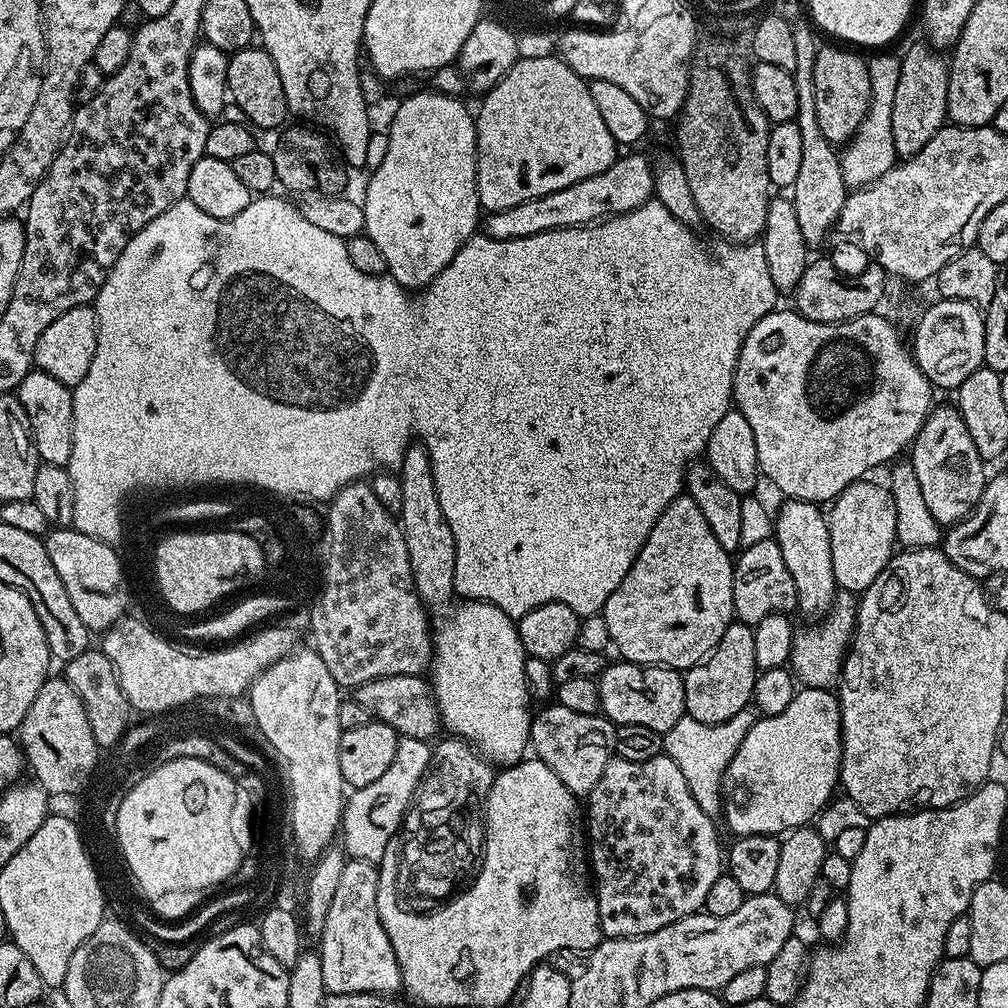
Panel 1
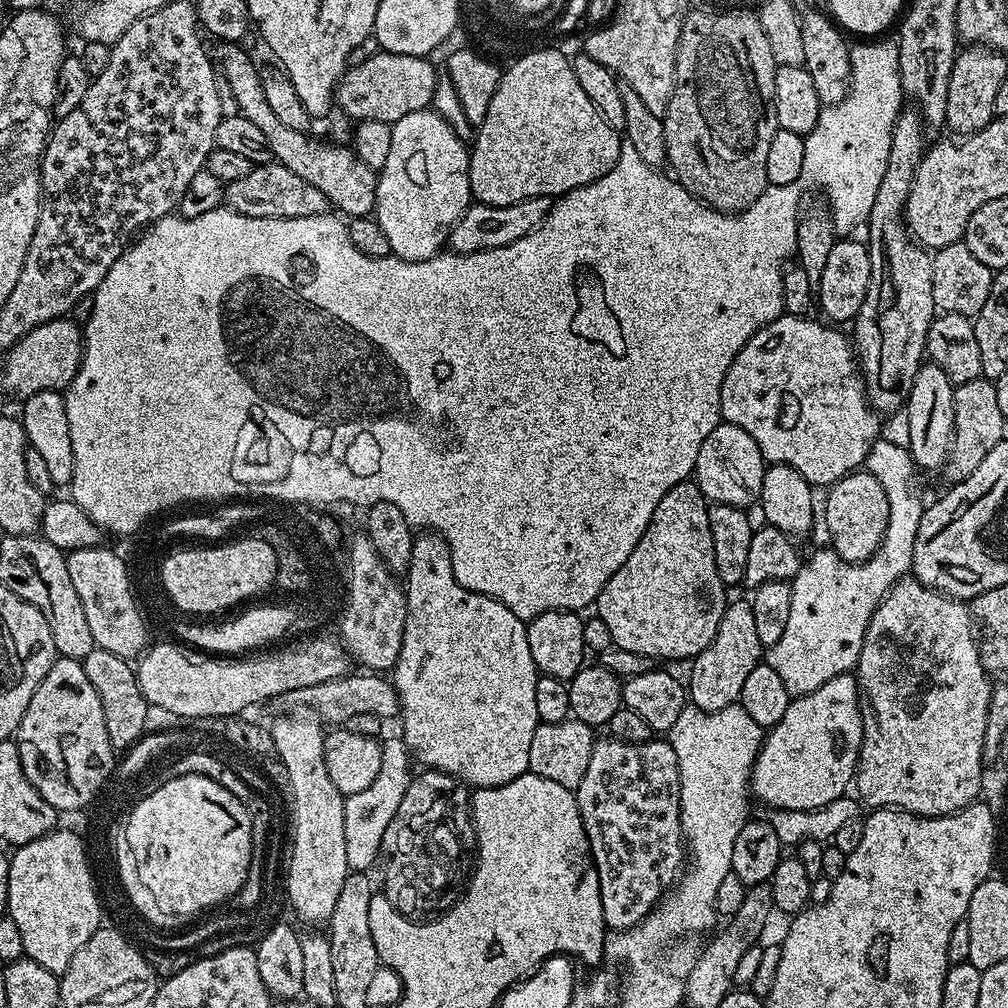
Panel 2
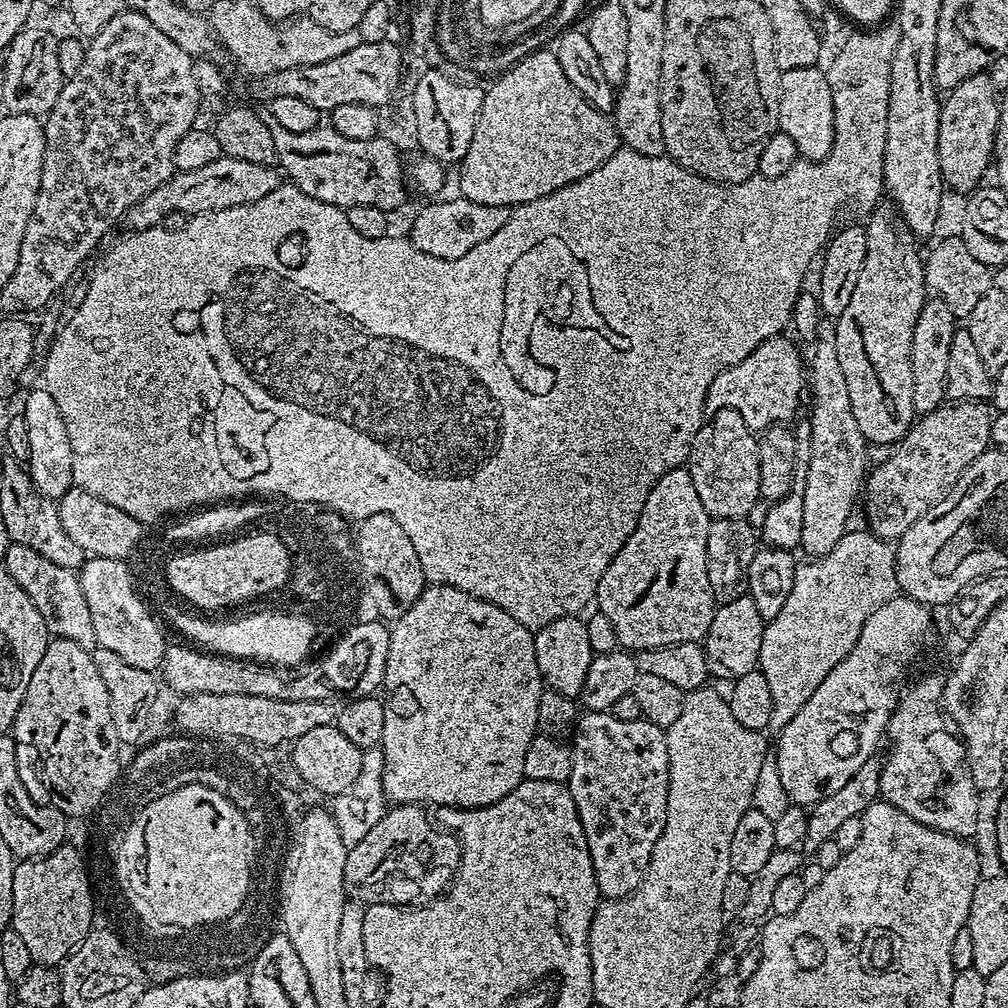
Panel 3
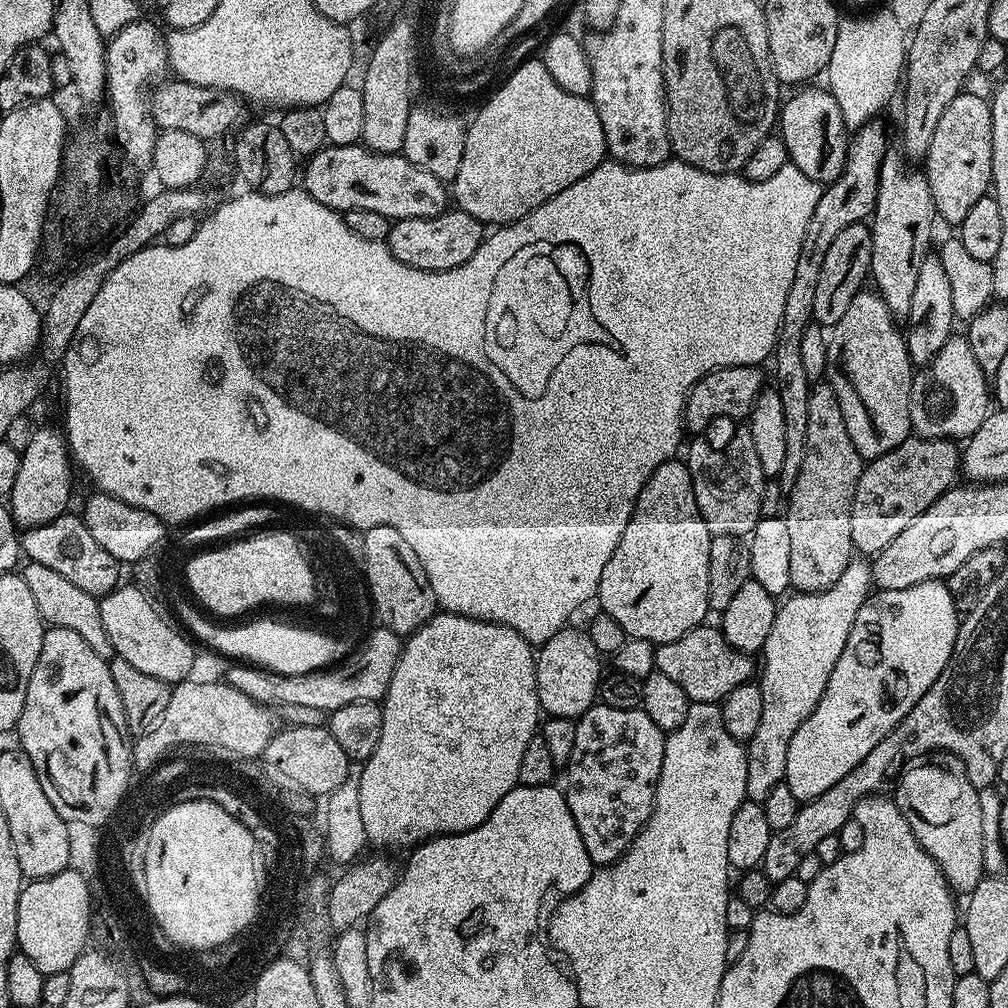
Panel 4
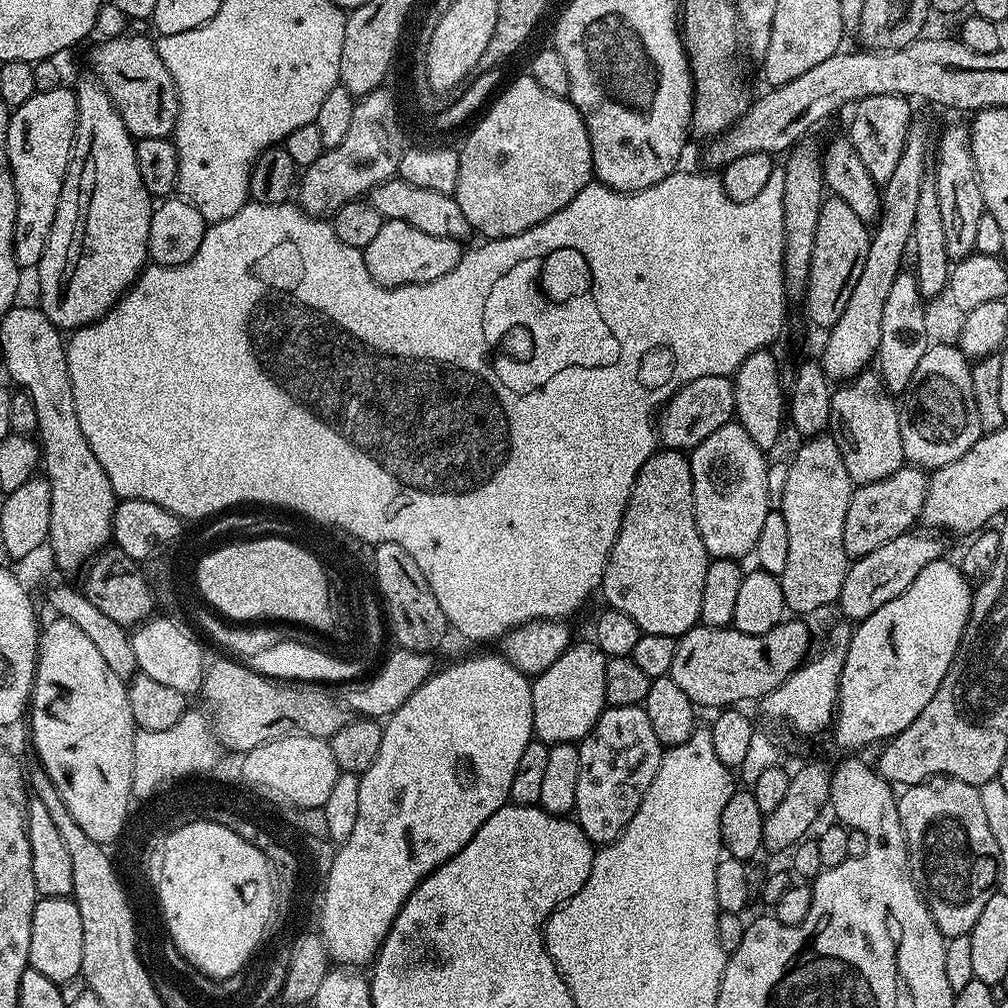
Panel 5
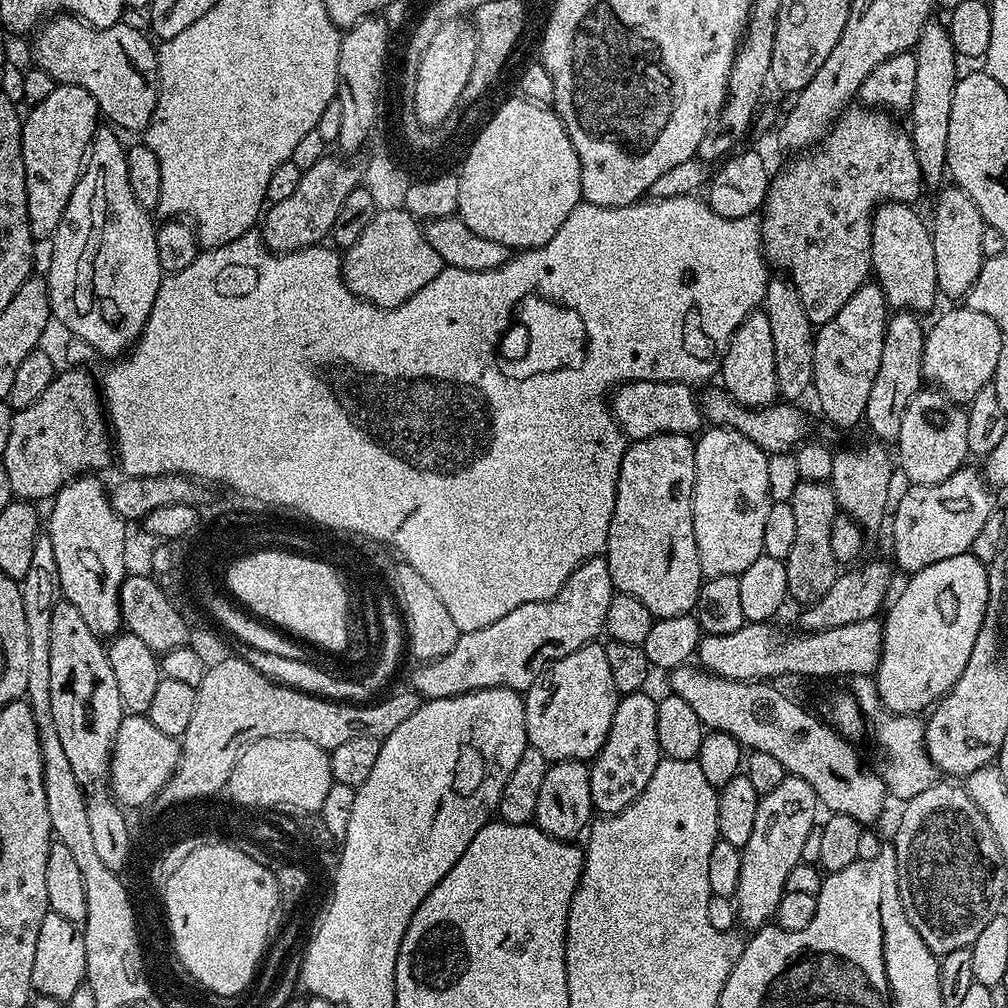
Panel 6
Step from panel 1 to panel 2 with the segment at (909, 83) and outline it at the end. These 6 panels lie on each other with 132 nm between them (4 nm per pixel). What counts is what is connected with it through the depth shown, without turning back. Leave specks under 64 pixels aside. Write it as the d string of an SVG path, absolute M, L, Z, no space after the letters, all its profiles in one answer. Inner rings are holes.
M901 111L894 122L894 130L890 134L890 159L886 161L886 174L878 185L878 195L874 197L874 207L870 209L870 218L866 225L866 243L872 269L870 270L870 286L866 290L866 302L862 302L862 310L858 310L854 327L854 347L860 371L864 377L864 387L869 404L877 413L896 412L905 407L912 389L912 380L920 365L925 363L928 346L928 331L938 309L934 302L934 294L930 286L932 258L925 249L912 239L904 223L904 204L912 189L916 177L916 168L926 151L926 129L919 111Z

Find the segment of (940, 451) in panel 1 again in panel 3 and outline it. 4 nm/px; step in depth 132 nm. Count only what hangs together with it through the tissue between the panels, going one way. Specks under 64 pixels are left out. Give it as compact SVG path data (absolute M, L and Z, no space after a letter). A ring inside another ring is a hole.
M925 299L922 314L914 322L914 342L910 346L910 374L914 374L914 406L917 413L933 412L945 403L950 370L950 342L958 327L957 313L945 300Z

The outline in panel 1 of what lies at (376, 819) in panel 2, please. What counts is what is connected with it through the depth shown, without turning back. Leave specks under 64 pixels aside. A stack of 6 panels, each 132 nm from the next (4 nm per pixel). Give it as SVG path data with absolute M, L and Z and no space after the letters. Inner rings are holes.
M401 736L394 762L390 762L388 769L376 781L370 782L370 786L355 789L347 797L342 821L342 847L351 859L365 860L375 865L381 863L380 859L387 854L392 839L395 836L397 839L401 831L404 816L416 796L420 781L428 773L432 749L433 745L427 740Z

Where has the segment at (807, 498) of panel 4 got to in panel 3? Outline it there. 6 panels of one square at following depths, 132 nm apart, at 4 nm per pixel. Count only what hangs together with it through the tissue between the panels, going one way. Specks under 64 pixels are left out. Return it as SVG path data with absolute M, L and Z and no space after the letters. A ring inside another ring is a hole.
M821 317L818 329L815 331L815 338L810 341L808 348L810 348L810 352L806 354L808 363L806 376L808 392L810 396L812 394L811 410L808 414L808 421L811 426L811 452L810 465L806 476L805 514L802 518L800 545L803 551L808 552L807 555L819 558L829 553L848 530L848 520L852 508L855 502L857 505L868 472L868 465L866 466L868 443L858 427L858 422L855 421L853 410L851 410L850 392L847 389L846 378L843 377L842 366L839 365L837 328L831 317Z

